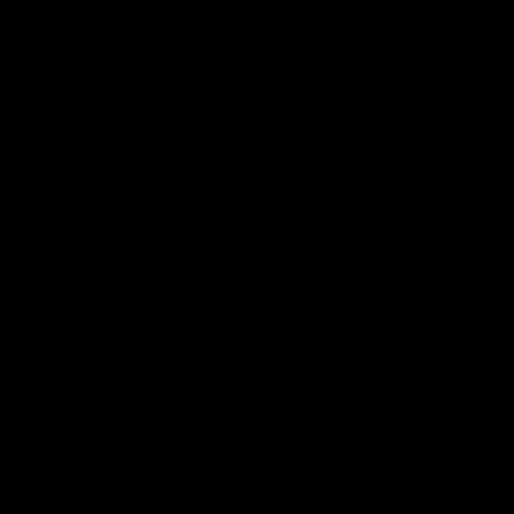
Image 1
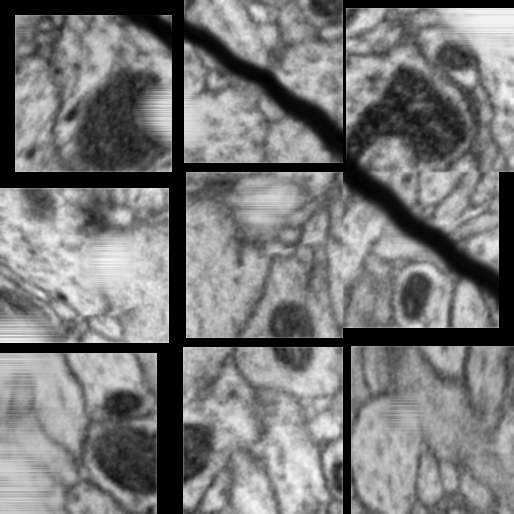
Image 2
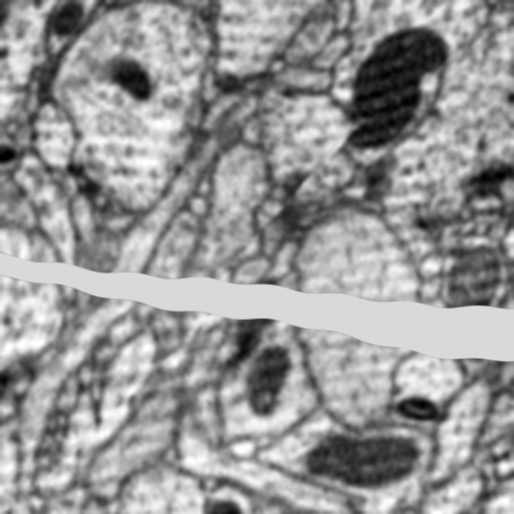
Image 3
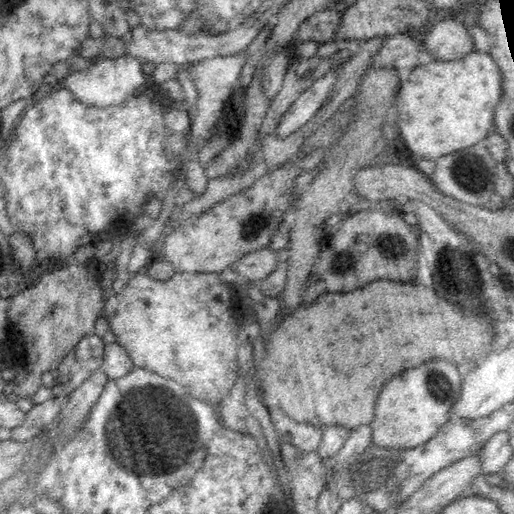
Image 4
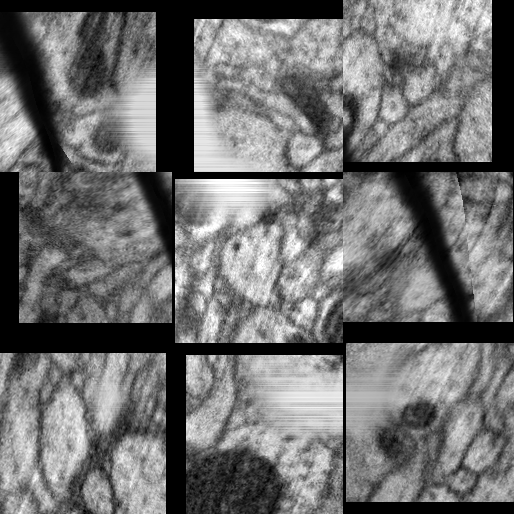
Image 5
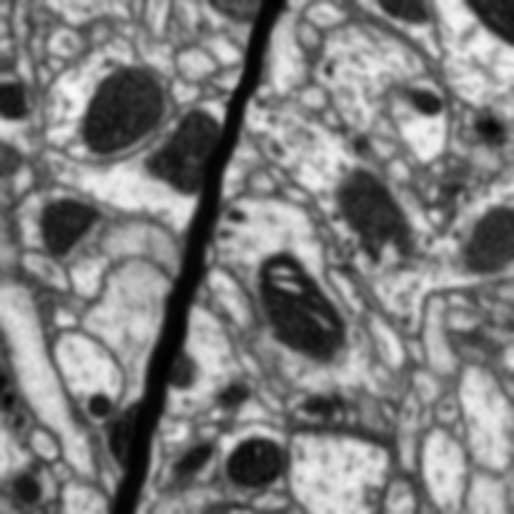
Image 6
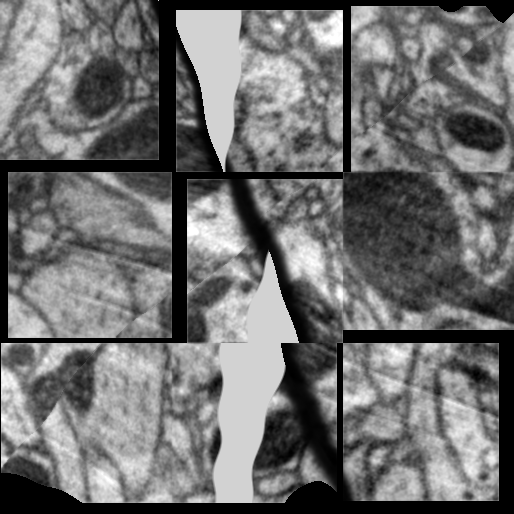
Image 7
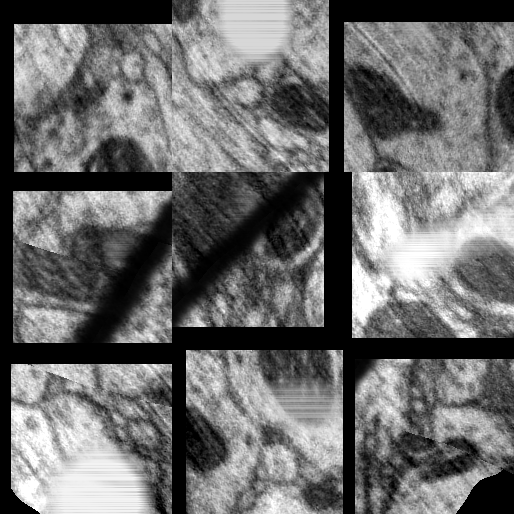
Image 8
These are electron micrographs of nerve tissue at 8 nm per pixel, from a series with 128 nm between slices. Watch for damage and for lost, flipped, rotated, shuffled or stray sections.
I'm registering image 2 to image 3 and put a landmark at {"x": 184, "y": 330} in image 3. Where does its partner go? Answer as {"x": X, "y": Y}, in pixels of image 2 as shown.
{"x": 360, "y": 263}

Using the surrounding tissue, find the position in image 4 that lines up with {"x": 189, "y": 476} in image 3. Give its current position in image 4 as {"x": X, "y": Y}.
{"x": 411, "y": 148}

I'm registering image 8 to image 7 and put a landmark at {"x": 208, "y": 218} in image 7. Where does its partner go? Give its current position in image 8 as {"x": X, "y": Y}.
{"x": 103, "y": 208}

